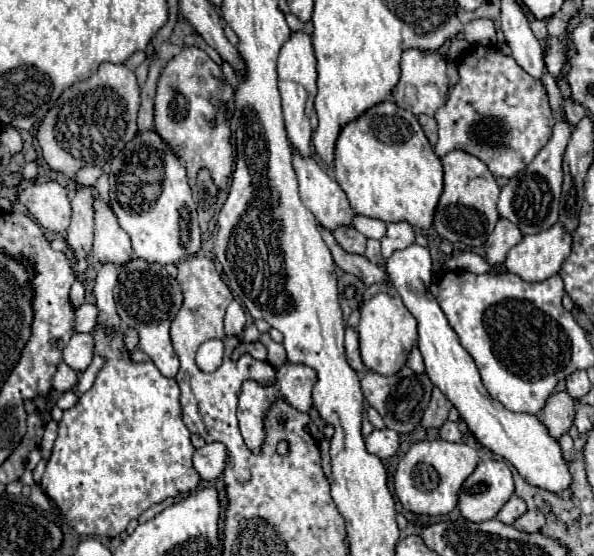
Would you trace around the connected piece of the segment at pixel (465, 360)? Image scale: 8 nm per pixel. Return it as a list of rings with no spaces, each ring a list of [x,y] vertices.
[[[411,244],[405,250],[397,250],[385,264],[393,288],[399,292],[407,310],[417,318],[419,324],[419,350],[427,362],[427,374],[433,384],[447,396],[447,400],[459,410],[461,418],[471,428],[473,436],[491,452],[509,460],[519,474],[533,486],[551,490],[563,498],[569,498],[571,474],[567,470],[567,460],[561,454],[559,444],[549,436],[547,428],[533,414],[517,414],[505,410],[497,400],[485,390],[477,366],[471,354],[459,344],[457,332],[447,324],[447,316],[439,308],[435,296],[429,292],[433,282],[431,254],[419,244]]]

